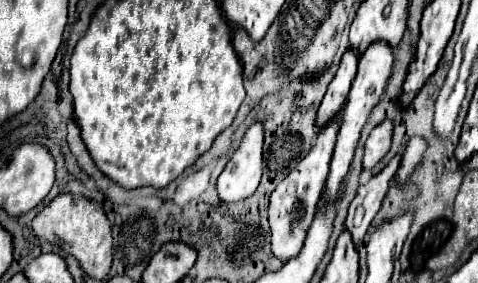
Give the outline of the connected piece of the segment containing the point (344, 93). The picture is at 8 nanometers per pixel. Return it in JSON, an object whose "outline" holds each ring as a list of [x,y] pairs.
{"outline":[[[348,49],[342,55],[338,73],[334,75],[334,79],[328,85],[328,91],[322,99],[322,105],[320,105],[318,117],[316,117],[316,125],[328,123],[328,119],[332,119],[342,109],[342,105],[346,103],[352,79],[356,75],[356,63],[358,63],[358,53],[354,53],[354,49]]]}

